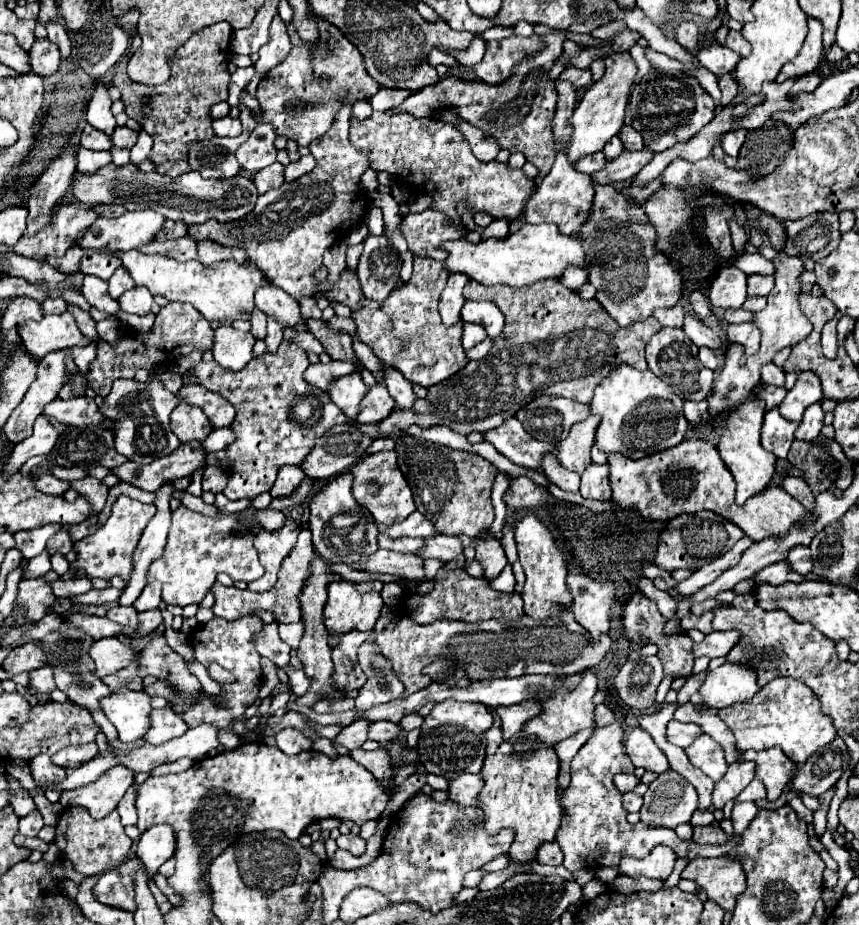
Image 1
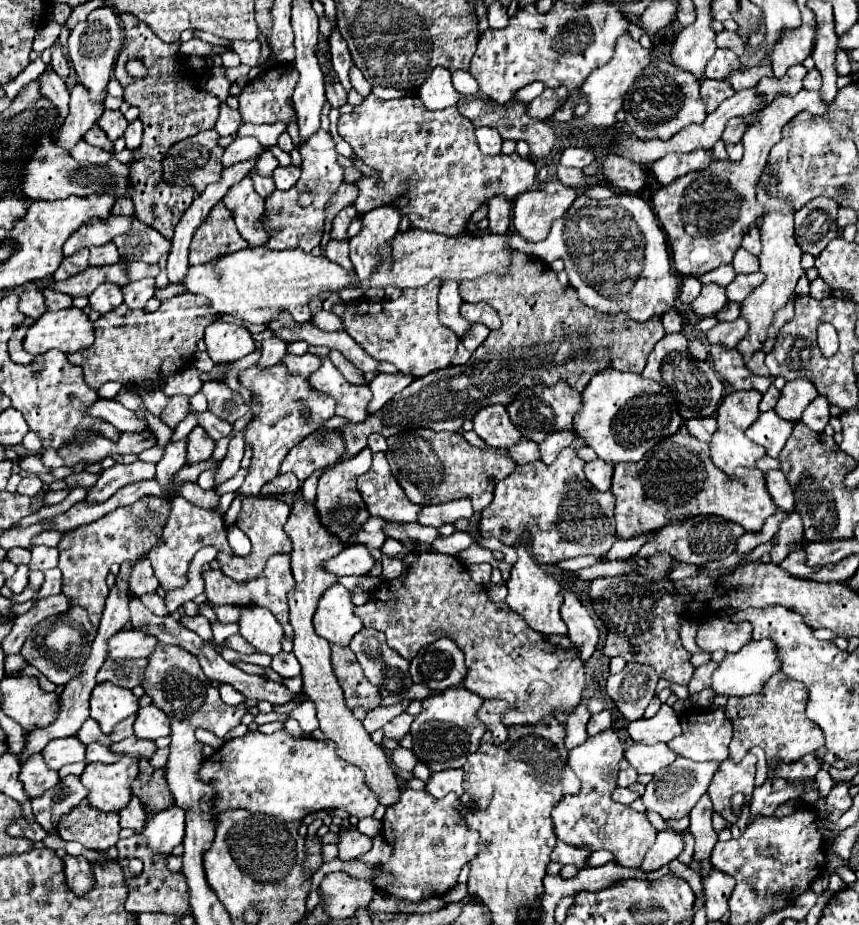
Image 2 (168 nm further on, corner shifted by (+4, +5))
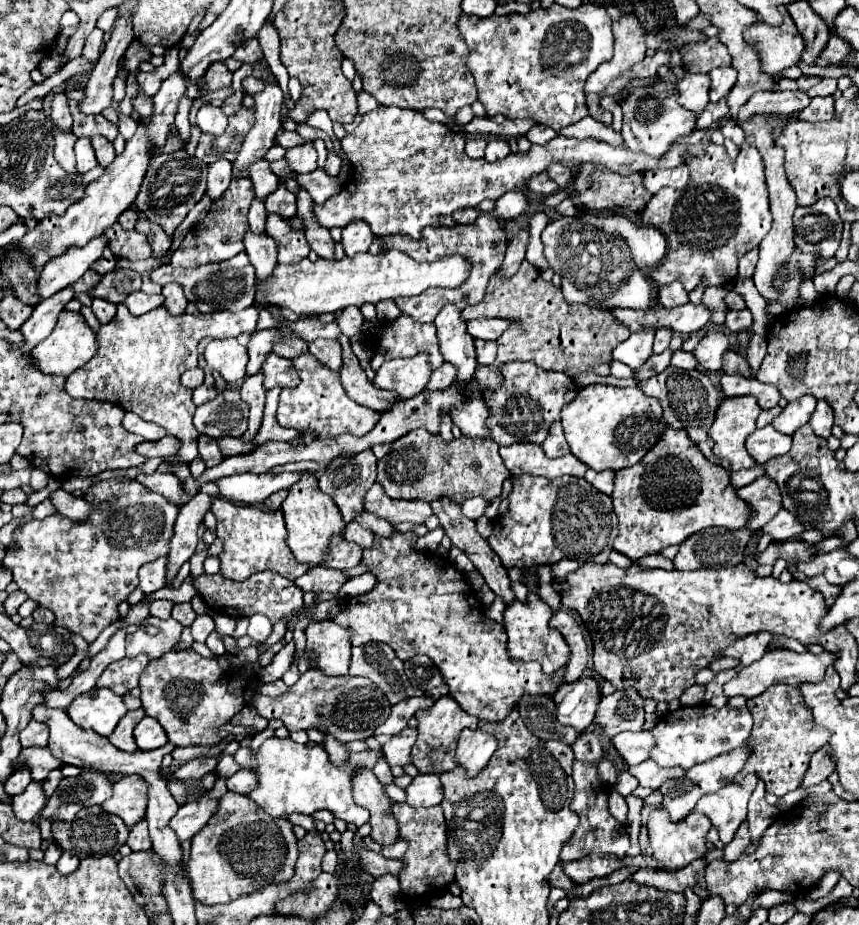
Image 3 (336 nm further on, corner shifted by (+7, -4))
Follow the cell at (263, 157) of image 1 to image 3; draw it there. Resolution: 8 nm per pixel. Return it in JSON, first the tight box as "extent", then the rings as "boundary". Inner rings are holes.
{"extent":[207,159,231,199],"boundary":[[[217,159],[215,163],[209,165],[209,173],[207,173],[207,197],[209,199],[219,199],[225,189],[231,183],[231,163],[227,159]]]}

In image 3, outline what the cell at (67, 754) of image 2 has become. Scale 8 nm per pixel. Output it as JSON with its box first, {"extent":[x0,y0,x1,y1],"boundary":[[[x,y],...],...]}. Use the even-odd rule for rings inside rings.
{"extent":[17,747,61,781],"boundary":[[[29,747],[29,749],[21,749],[21,757],[17,757],[17,769],[25,765],[31,771],[31,779],[33,781],[45,781],[47,775],[53,769],[61,767],[61,761],[57,761],[51,753],[49,747],[41,749],[41,747]]]}

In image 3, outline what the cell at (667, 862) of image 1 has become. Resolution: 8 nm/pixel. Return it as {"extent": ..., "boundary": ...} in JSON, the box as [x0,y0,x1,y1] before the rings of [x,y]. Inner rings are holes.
{"extent":[647,809,711,871],"boundary":[[[655,809],[649,815],[647,821],[649,827],[649,837],[651,837],[651,847],[653,847],[653,857],[657,857],[667,871],[677,871],[685,865],[689,865],[693,859],[703,857],[703,853],[707,851],[705,847],[705,835],[711,829],[711,823],[699,815],[699,813],[689,813],[689,817],[685,817],[681,823],[669,821],[669,815],[663,809]]]}

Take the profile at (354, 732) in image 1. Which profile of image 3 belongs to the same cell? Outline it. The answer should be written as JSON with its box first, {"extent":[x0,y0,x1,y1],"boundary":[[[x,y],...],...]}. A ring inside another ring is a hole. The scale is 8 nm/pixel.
{"extent":[375,695,435,735],"boundary":[[[423,695],[423,697],[405,699],[405,701],[401,701],[401,703],[393,705],[389,719],[375,729],[375,735],[381,735],[381,733],[385,733],[385,735],[397,735],[401,729],[407,727],[407,721],[415,715],[415,711],[427,709],[427,707],[431,707],[433,703],[435,703],[433,697]]]}

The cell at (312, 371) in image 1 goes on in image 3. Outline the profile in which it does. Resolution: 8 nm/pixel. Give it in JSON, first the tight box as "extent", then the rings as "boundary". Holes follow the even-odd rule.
{"extent":[263,353,299,389],"boundary":[[[269,353],[265,359],[263,377],[265,377],[265,389],[273,389],[277,385],[279,387],[295,387],[299,381],[293,363],[275,353]]]}

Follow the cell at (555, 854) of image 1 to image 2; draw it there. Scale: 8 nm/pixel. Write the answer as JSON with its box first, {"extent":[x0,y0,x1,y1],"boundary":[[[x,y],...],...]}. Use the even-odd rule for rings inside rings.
{"extent":[550,842,588,868],"boundary":[[[556,842],[556,848],[552,850],[550,858],[552,858],[552,862],[558,862],[558,864],[574,864],[578,868],[584,868],[586,860],[588,860],[588,850],[580,850],[570,844]]]}

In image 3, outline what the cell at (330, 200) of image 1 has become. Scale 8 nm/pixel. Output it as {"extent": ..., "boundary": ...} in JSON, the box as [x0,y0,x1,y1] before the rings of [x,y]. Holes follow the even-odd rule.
{"extent":[267,215,309,265],"boundary":[[[279,215],[267,217],[267,235],[275,239],[277,251],[279,251],[279,263],[295,265],[301,259],[309,255],[309,245],[305,243],[305,233],[291,227],[289,219],[283,219]]]}

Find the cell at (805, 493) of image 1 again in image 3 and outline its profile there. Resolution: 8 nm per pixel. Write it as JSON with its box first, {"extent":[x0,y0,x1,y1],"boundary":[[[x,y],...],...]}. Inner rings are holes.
{"extent":[737,475,781,531],"boundary":[[[767,475],[737,489],[737,497],[747,501],[749,509],[753,509],[753,517],[747,525],[751,531],[763,529],[763,525],[771,521],[775,513],[781,509],[781,493],[777,489],[777,483]]]}

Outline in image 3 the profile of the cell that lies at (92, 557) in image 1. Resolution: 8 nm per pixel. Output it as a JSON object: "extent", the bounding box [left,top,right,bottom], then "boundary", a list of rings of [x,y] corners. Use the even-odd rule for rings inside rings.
{"extent":[1,477,179,643],"boundary":[[[127,477],[93,481],[93,485],[83,493],[83,499],[97,505],[89,515],[89,521],[69,521],[55,513],[41,521],[33,519],[23,523],[13,531],[13,541],[9,545],[13,551],[7,549],[1,565],[11,569],[13,581],[21,591],[25,591],[37,605],[55,613],[55,625],[67,627],[69,631],[79,633],[87,643],[93,643],[107,625],[117,621],[117,605],[137,587],[139,567],[169,553],[173,523],[179,509],[159,493],[149,491],[145,485]]]}

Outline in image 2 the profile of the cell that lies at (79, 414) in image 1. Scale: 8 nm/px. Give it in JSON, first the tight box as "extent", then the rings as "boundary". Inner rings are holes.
{"extent":[88,400,146,432],"boundary":[[[98,400],[88,408],[88,414],[94,418],[102,418],[112,424],[120,432],[142,432],[146,426],[136,418],[136,414],[114,400]]]}

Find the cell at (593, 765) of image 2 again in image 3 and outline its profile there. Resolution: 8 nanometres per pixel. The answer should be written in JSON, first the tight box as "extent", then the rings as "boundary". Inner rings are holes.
{"extent":[560,761,631,861],"boundary":[[[573,761],[573,779],[575,779],[575,793],[571,801],[571,809],[579,815],[579,827],[573,837],[565,843],[560,852],[562,861],[576,861],[587,857],[589,853],[605,853],[625,857],[631,841],[625,831],[625,825],[619,823],[607,811],[607,789],[597,779],[597,763],[587,767],[581,761]]]}

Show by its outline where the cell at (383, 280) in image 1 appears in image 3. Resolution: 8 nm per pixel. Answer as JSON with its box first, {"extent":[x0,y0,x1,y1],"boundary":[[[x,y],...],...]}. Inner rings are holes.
{"extent":[341,221,375,257],"boundary":[[[353,221],[353,225],[347,225],[343,229],[343,239],[341,239],[341,245],[345,249],[345,253],[349,257],[361,253],[361,251],[367,251],[369,245],[373,243],[375,235],[371,233],[369,225],[365,225],[365,221]]]}

